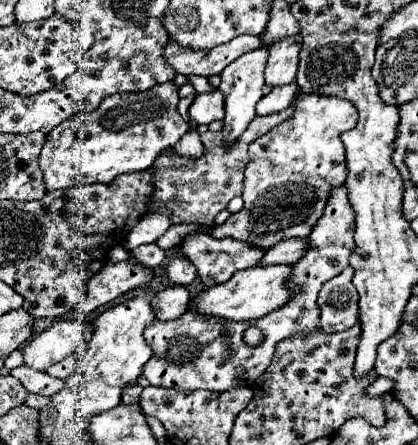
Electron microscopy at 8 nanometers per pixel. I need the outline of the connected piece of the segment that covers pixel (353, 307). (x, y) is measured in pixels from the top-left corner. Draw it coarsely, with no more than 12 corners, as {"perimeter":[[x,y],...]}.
{"perimeter":[[348,265],[320,289],[320,327],[328,335],[358,323]]}

